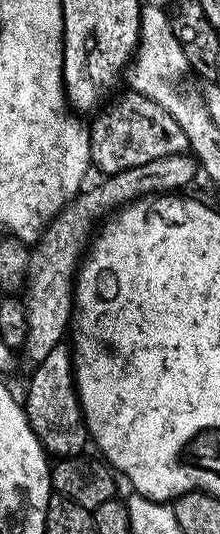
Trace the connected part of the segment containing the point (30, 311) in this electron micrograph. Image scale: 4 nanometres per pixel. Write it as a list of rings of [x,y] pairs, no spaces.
[[[190,153],[163,156],[161,160],[149,160],[137,168],[125,168],[125,172],[108,174],[95,187],[84,189],[75,195],[67,206],[49,223],[38,242],[34,243],[27,259],[25,293],[21,301],[27,313],[27,340],[22,353],[27,353],[28,363],[45,360],[53,348],[57,348],[69,334],[73,322],[73,287],[81,259],[96,233],[97,227],[112,212],[134,203],[140,198],[162,192],[179,192],[194,180],[197,162]]]

